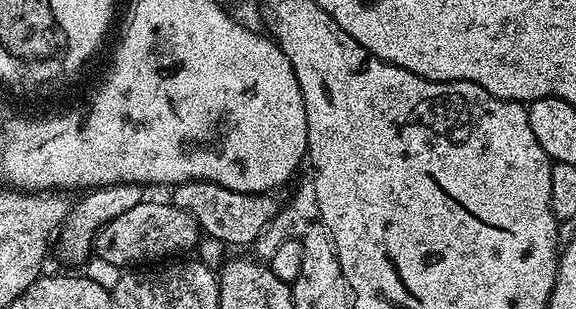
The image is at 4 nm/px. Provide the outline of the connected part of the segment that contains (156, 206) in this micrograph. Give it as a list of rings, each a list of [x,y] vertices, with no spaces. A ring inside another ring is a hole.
[[[146,199],[135,207],[123,211],[123,215],[109,222],[104,229],[97,230],[95,253],[98,253],[109,265],[141,267],[146,263],[164,262],[174,255],[188,254],[185,253],[188,249],[196,247],[197,237],[199,238],[199,226],[190,213],[177,208],[172,203],[164,205],[161,201]],[[144,261],[149,262],[144,263]]]

